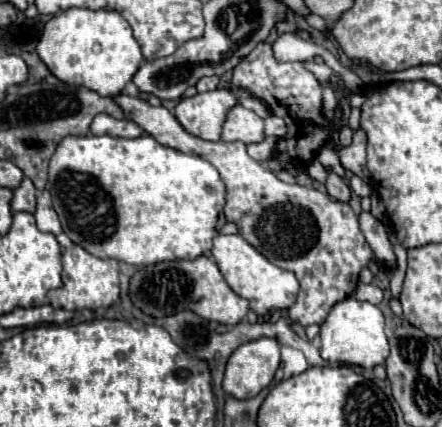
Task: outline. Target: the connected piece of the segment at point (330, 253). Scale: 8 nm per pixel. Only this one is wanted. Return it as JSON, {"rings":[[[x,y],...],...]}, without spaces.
{"rings":[[[119,93],[113,99],[123,109],[127,119],[135,121],[161,145],[181,153],[205,157],[205,161],[209,161],[221,173],[227,187],[227,221],[233,221],[239,235],[245,237],[259,253],[265,253],[273,265],[293,271],[299,281],[297,301],[287,309],[287,315],[293,321],[301,323],[303,327],[313,323],[321,325],[335,303],[355,293],[359,271],[367,267],[375,255],[359,229],[357,215],[347,203],[333,201],[327,193],[313,187],[279,181],[267,167],[253,161],[247,155],[245,145],[239,141],[211,143],[185,133],[181,123],[163,105],[153,107],[143,97],[131,97],[125,93]]]}

